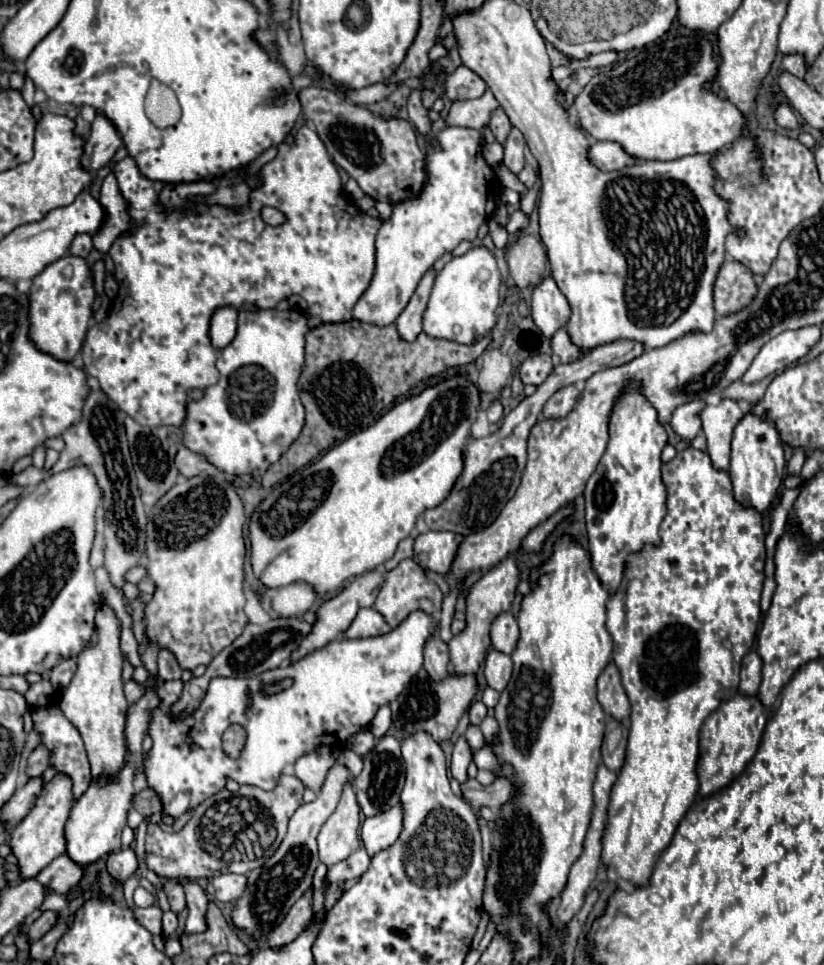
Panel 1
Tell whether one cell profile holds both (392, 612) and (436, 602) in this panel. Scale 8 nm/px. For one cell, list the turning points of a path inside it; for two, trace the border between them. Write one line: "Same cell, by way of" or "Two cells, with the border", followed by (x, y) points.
Same cell, by way of (394, 604), (426, 593)

